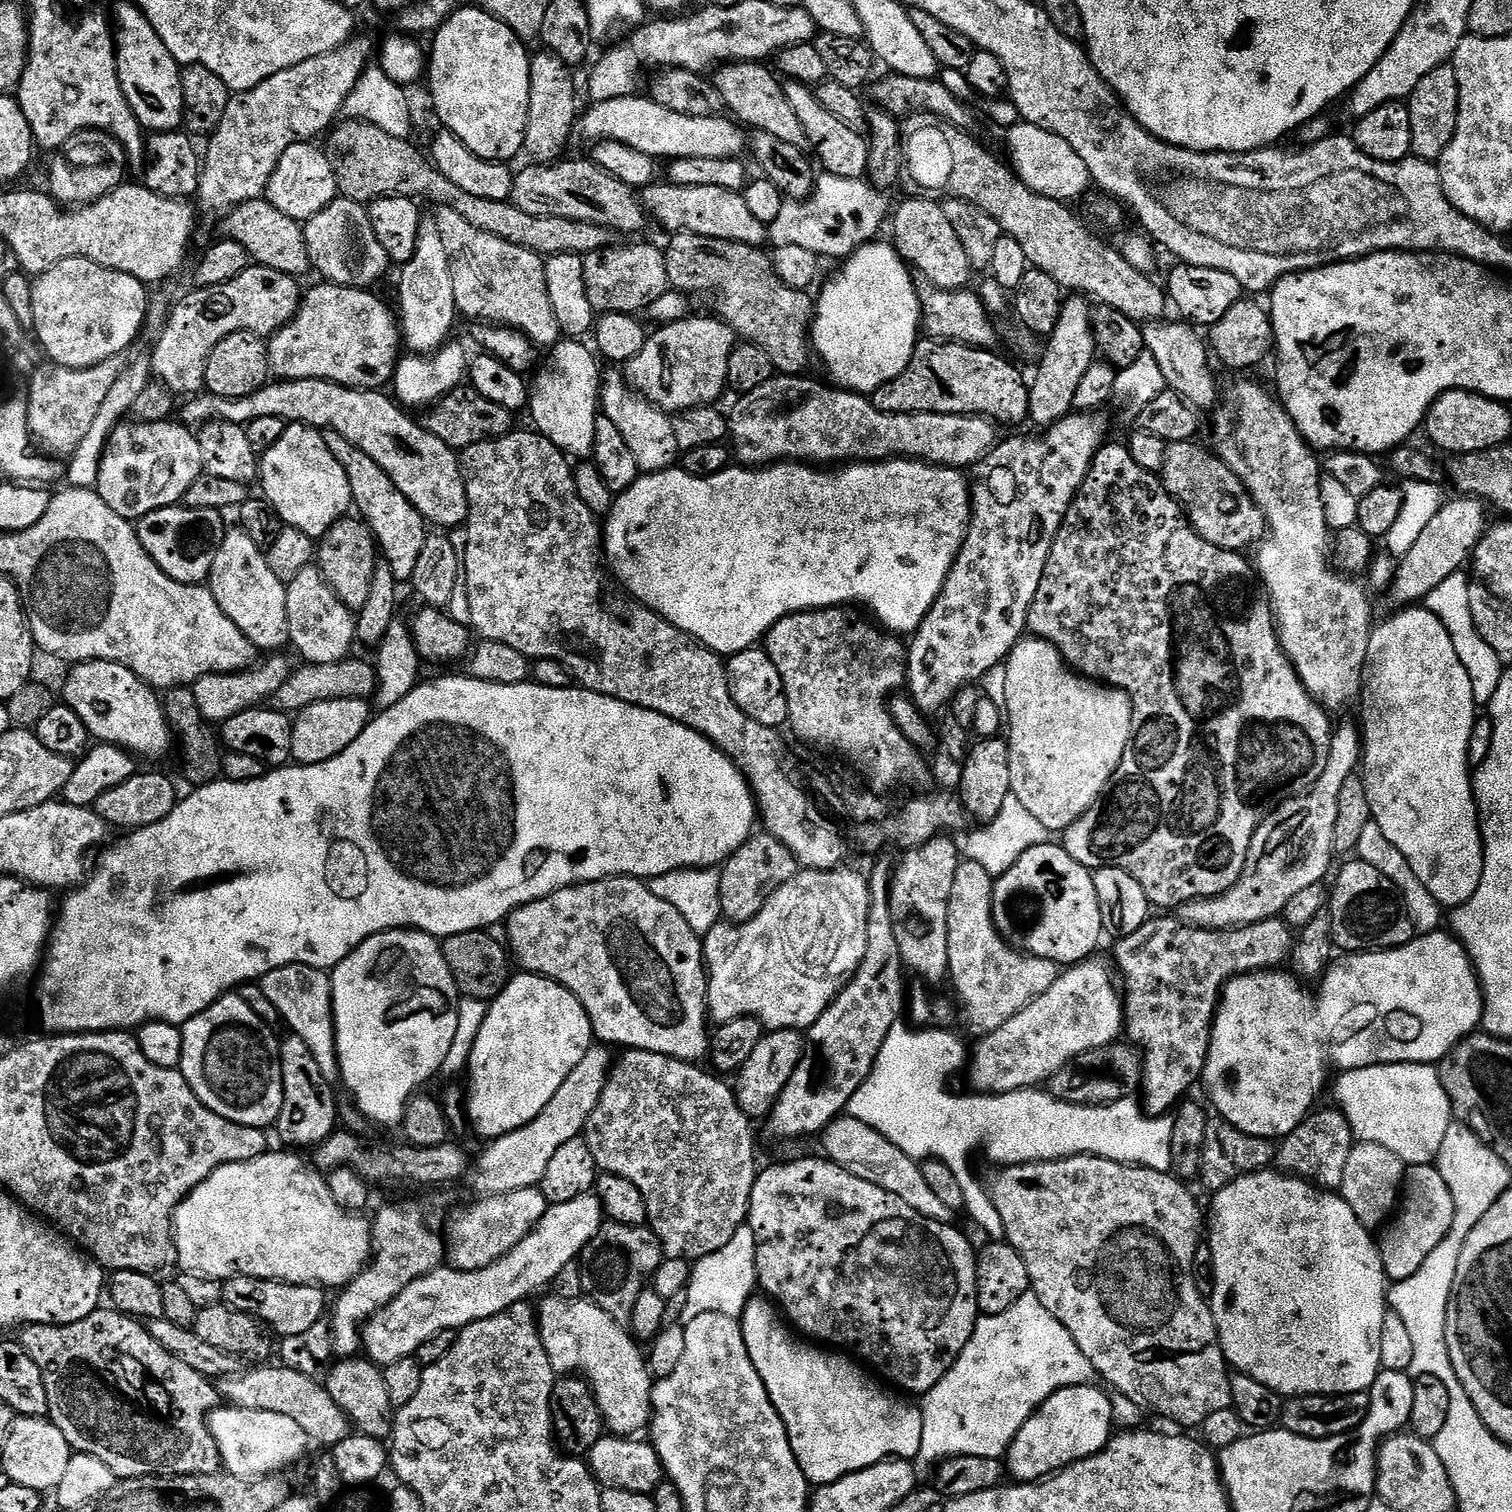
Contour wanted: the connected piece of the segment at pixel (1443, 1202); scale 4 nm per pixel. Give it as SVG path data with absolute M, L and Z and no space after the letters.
M1435 1163L1407 1165L1398 1207L1383 1229L1384 1237L1378 1240L1385 1277L1395 1282L1410 1278L1410 1274L1422 1270L1422 1262L1426 1262L1434 1246L1450 1234L1453 1223L1454 1194L1450 1194L1450 1186L1446 1186L1446 1178L1442 1178Z

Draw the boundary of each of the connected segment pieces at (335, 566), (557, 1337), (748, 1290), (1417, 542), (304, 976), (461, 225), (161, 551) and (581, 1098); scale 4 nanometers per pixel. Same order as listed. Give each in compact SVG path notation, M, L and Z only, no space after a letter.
M349 514L334 526L330 526L327 534L319 537L315 563L324 583L329 584L340 601L355 614L362 610L362 606L366 606L377 559L376 539L373 538L371 530L363 519Z
M548 1294L538 1304L538 1323L542 1346L550 1358L550 1366L558 1374L575 1374L588 1381L600 1412L604 1416L604 1427L613 1436L635 1437L652 1423L652 1386L654 1377L648 1366L641 1345L621 1321L610 1318L606 1310L593 1304L587 1298L567 1300L555 1294Z
M744 1223L738 1234L722 1246L722 1250L714 1250L714 1254L699 1257L692 1264L692 1277L682 1300L683 1319L690 1321L698 1318L698 1314L726 1314L739 1318L744 1315L748 1301L753 1299L757 1288L754 1230Z
M1455 498L1441 503L1438 514L1426 522L1422 534L1409 544L1408 551L1399 557L1396 573L1392 575L1392 583L1386 589L1386 595L1396 606L1416 606L1427 601L1430 590L1438 586L1446 578L1457 575L1460 568L1469 563L1472 552L1478 546L1484 533L1490 527L1489 509L1483 500L1475 498Z
M291 964L270 970L270 974L260 977L259 986L274 1002L274 1010L278 1010L281 1021L291 1035L302 1038L306 1042L314 1062L318 1062L318 1070L327 1080L340 1080L340 1059L336 1057L336 1027L332 1021L332 977L325 969Z
M437 207L435 211L438 234L442 234L446 258L450 258L457 313L488 326L515 330L537 346L557 344L562 333L558 318L554 318L554 306L550 306L550 294L546 294L545 257L522 246L502 242L502 238L494 238L494 234L478 230L478 226L470 226L455 210Z
M173 506L146 514L135 521L134 527L146 554L150 554L153 562L170 578L174 578L174 582L204 584L224 541L224 516L221 510Z
M593 1046L570 1070L570 1078L558 1086L558 1094L546 1102L546 1110L534 1118L526 1126L514 1130L505 1136L499 1136L487 1145L488 1148L481 1154L480 1160L475 1161L470 1172L472 1188L481 1197L497 1196L503 1192L513 1192L523 1188L535 1188L540 1179L546 1174L546 1166L550 1166L550 1158L554 1158L557 1150L565 1142L577 1139L583 1133L590 1114L594 1114L594 1106L598 1106L598 1098L608 1081L608 1073L614 1063L609 1049L604 1046Z

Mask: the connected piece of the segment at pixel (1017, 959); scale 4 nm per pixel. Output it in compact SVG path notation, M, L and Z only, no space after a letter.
M961 859L948 903L948 976L960 995L964 1020L976 1034L993 1032L1034 1002L1062 971L1053 960L1027 955L1005 942L992 917L994 877L973 860Z

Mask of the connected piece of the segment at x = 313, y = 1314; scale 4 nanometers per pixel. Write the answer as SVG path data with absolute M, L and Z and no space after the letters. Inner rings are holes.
M235 1276L224 1281L223 1303L229 1308L250 1314L261 1324L267 1324L277 1337L283 1338L304 1336L314 1322L325 1317L324 1295L325 1289L315 1284L287 1284L281 1280Z

